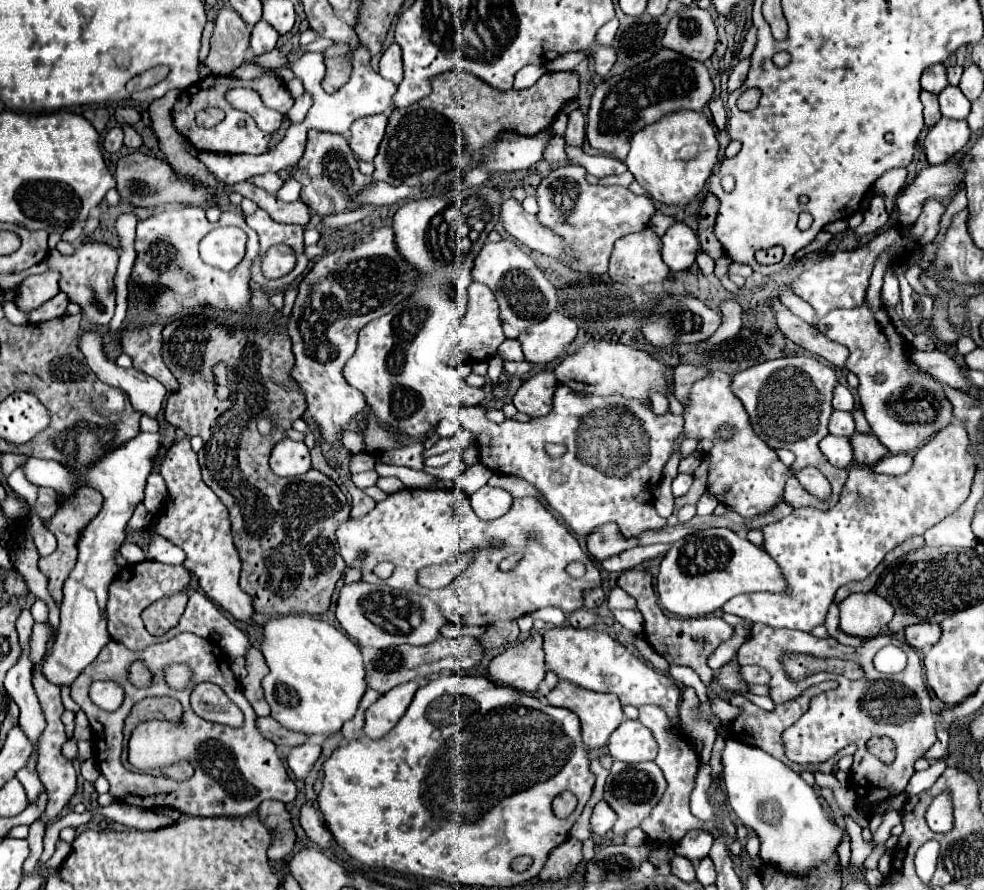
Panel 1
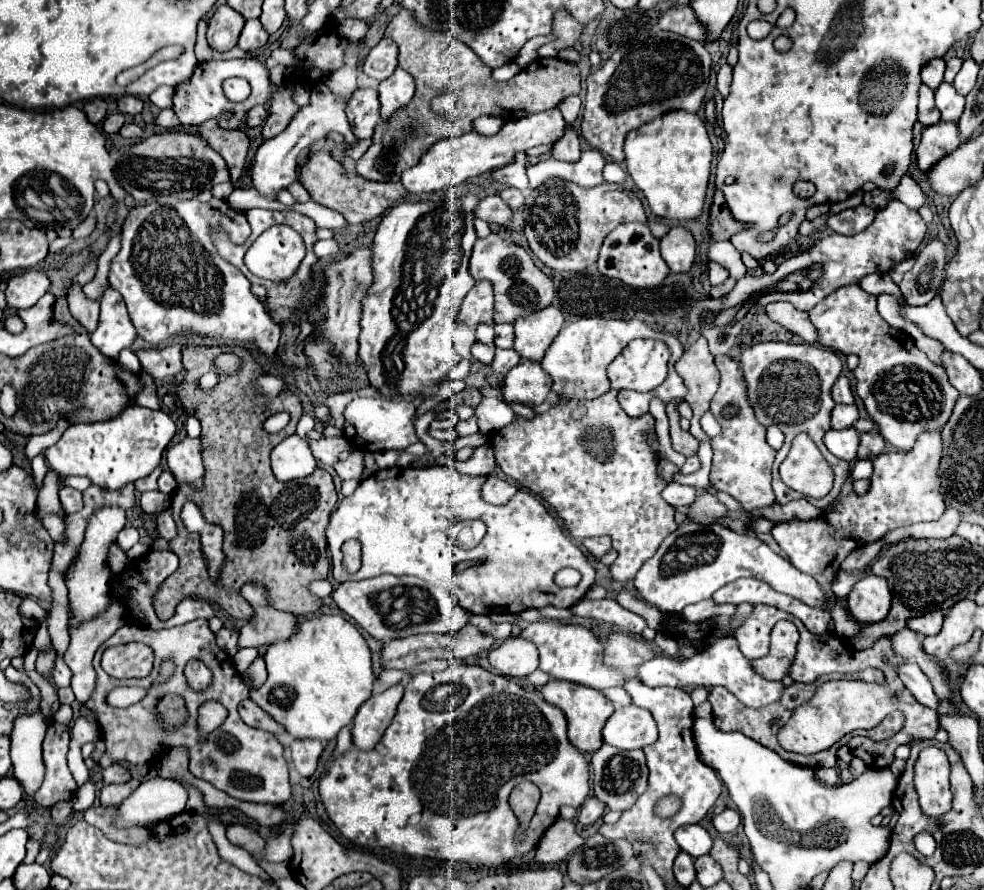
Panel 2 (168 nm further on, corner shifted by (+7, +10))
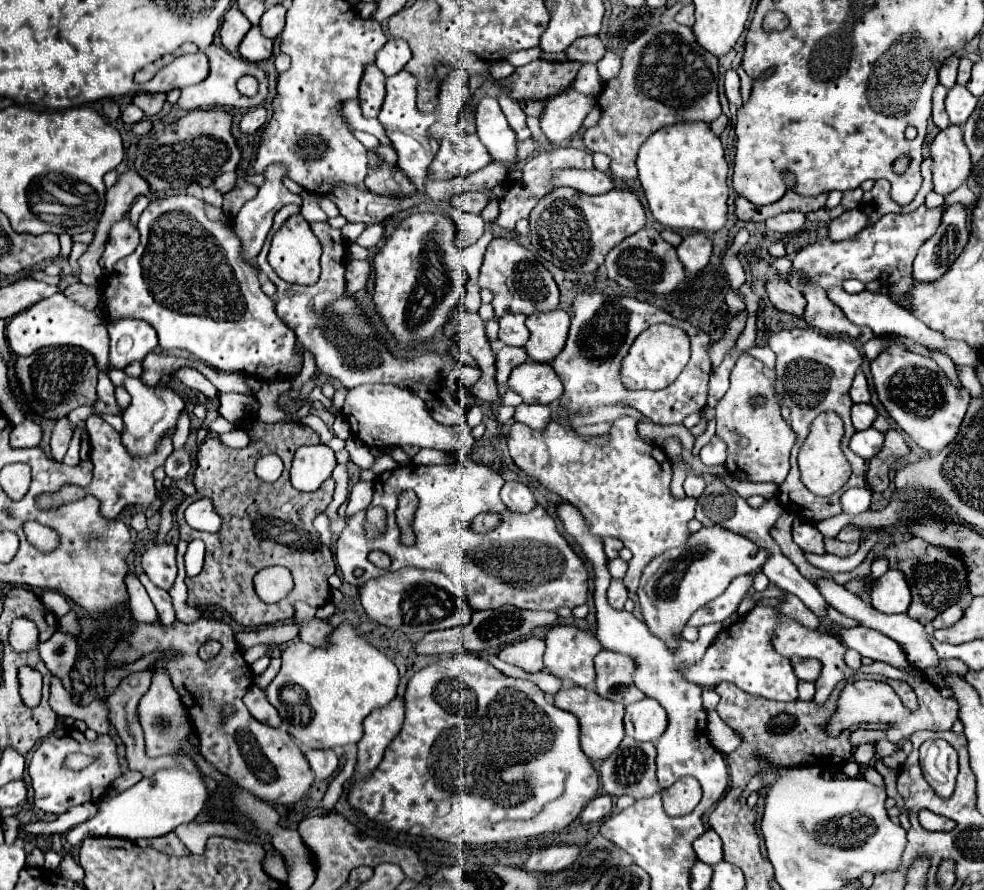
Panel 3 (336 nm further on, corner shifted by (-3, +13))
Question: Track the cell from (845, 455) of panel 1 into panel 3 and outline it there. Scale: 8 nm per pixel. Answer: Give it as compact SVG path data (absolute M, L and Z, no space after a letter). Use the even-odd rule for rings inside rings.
M874 427L856 431L850 441L850 449L864 461L870 461L882 449L882 445L884 445L884 433L876 431Z

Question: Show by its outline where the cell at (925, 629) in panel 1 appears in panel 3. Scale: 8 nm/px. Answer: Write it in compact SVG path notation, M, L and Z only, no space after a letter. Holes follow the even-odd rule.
M952 605L952 607L948 607L946 611L942 611L942 613L932 621L932 627L934 627L934 629L950 627L950 625L954 625L962 615L964 615L964 609L962 609L960 605Z

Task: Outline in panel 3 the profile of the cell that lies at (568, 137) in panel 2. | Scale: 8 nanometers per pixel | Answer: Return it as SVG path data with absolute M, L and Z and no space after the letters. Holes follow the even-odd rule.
M560 147L560 149L540 151L536 157L528 159L522 167L522 179L508 183L508 191L506 191L504 199L500 201L500 215L496 219L496 225L512 231L520 219L528 219L530 211L536 207L536 203L550 191L550 181L552 181L550 173L560 171L560 169L594 169L592 155L588 151L574 149L574 147Z

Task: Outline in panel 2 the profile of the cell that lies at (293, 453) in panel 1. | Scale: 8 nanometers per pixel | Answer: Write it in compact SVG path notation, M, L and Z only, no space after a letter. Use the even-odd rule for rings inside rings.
M298 434L282 440L270 454L272 472L278 480L296 480L312 474L316 470L316 460L304 438Z

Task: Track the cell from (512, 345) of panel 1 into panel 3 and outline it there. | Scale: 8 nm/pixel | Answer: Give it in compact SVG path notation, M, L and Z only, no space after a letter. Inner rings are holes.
M512 313L500 317L500 331L498 331L500 343L512 347L524 347L528 341L528 329L524 321L526 321L524 315L512 315Z

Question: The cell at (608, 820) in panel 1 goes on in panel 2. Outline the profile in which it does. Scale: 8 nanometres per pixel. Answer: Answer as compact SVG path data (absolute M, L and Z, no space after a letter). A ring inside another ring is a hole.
M590 796L584 800L584 804L578 810L578 822L580 824L594 824L596 820L600 820L606 812L606 804L602 804L596 796Z

